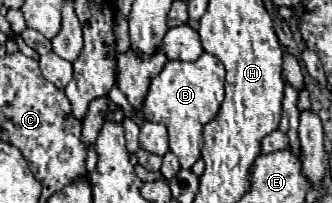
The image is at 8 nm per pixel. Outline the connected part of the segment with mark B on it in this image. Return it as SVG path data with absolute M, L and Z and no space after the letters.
M202 53L196 61L168 61L160 75L150 83L148 95L142 105L146 121L166 125L170 135L170 151L178 157L182 169L190 169L200 159L204 145L202 129L210 123L224 101L224 65L210 53Z

